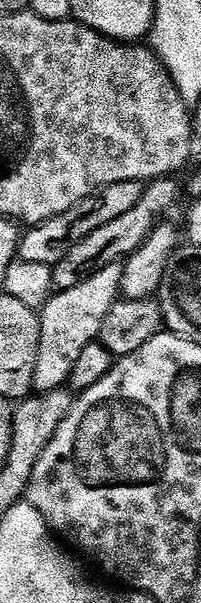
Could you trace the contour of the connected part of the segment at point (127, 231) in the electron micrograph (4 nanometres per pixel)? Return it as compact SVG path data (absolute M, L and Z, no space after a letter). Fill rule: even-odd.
M172 177L151 180L144 188L142 201L130 213L122 213L110 225L102 225L102 229L94 229L83 239L81 243L76 243L62 261L52 267L52 277L56 291L74 289L83 279L89 279L94 273L98 273L103 267L108 267L111 263L127 260L128 256L144 244L144 240L152 234L152 228L157 226L160 214L175 201L180 195L180 187L177 180Z

